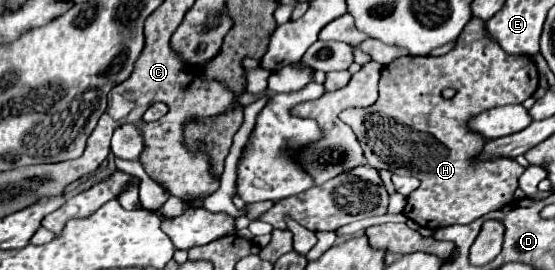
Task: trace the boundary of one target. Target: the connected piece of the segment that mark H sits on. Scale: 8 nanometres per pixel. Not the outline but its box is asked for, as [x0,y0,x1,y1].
[340,18,538,230]

